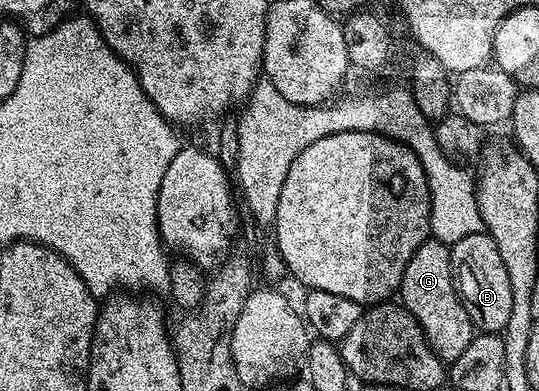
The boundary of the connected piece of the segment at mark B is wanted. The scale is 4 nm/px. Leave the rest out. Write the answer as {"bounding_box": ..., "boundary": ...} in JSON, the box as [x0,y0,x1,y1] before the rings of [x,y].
{"bounding_box":[450,232,512,334],"boundary":[[[483,232],[456,240],[450,246],[450,263],[454,287],[475,331],[488,334],[505,331],[508,316],[512,316],[512,280],[508,276],[508,268],[504,268],[500,248],[496,248],[492,236]]]}

